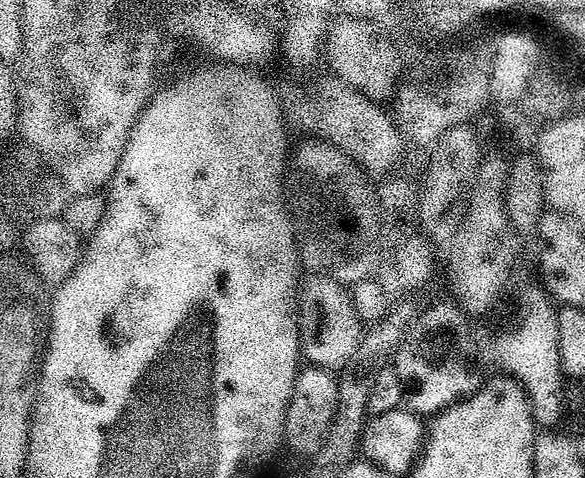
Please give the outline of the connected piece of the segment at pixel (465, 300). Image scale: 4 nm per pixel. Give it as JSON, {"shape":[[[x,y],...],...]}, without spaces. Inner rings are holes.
{"shape":[[[487,157],[482,163],[474,191],[470,197],[470,207],[464,216],[464,224],[460,224],[460,232],[449,239],[450,245],[450,286],[458,297],[457,305],[467,315],[486,314],[502,298],[506,285],[510,282],[510,273],[514,270],[514,238],[515,231],[510,224],[508,208],[506,207],[506,193],[510,187],[510,173],[512,166],[502,158]]]}

